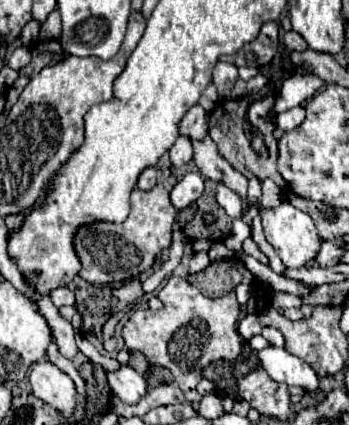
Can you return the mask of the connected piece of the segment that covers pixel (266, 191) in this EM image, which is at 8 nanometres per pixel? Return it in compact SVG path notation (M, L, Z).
M266 178L262 182L262 206L278 206L280 202L282 202L282 190L270 178Z

